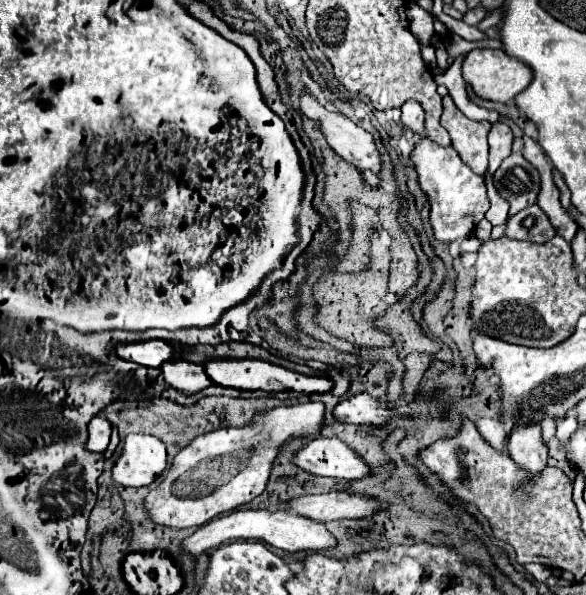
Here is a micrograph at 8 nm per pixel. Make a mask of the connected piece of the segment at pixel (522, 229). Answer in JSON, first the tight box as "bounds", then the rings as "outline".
{"bounds":[506,205,556,243],"outline":[[[538,205],[526,207],[516,213],[506,227],[506,235],[510,239],[524,239],[530,243],[546,243],[556,235],[554,227],[550,225],[548,217],[542,213]]]}

